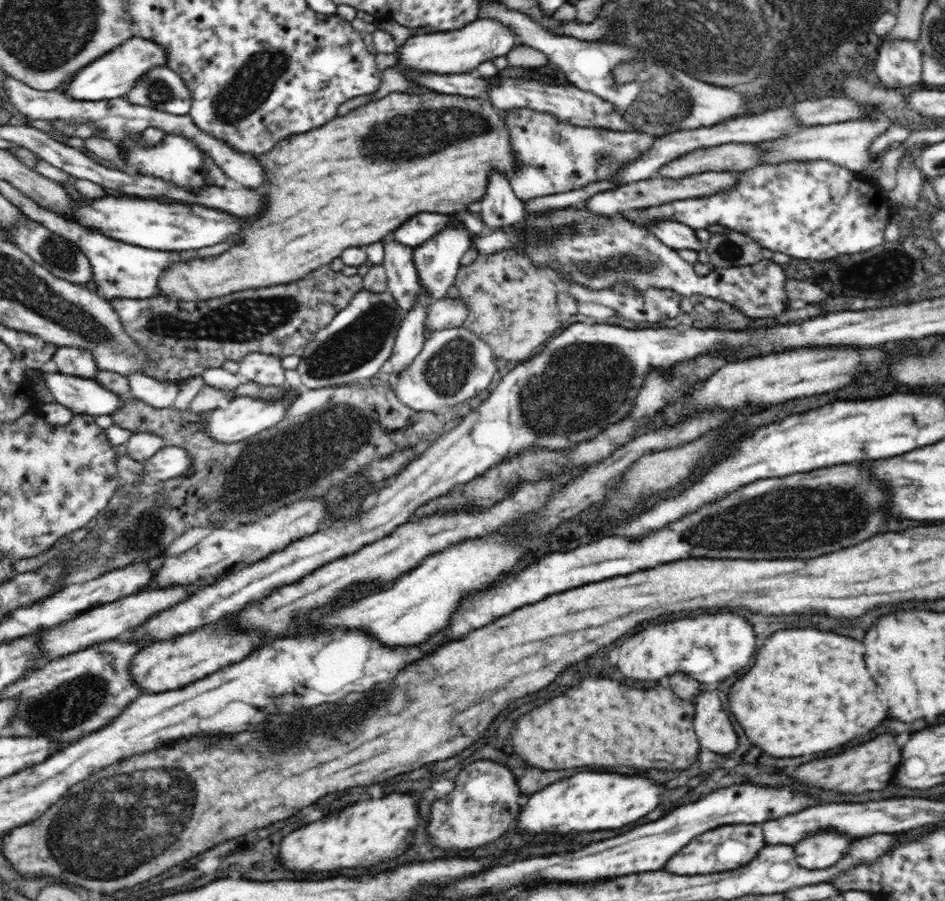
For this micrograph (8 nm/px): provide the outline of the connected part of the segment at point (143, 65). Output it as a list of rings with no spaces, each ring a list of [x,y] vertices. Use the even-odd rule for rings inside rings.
[[[135,35],[120,44],[112,52],[104,53],[94,62],[77,71],[70,79],[65,95],[78,101],[107,101],[112,98],[125,98],[132,87],[156,65],[166,65],[166,51],[155,42]]]

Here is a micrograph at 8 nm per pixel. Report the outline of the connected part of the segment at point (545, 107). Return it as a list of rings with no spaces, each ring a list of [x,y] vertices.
[[[488,77],[488,83],[490,83],[490,88],[486,90],[486,97],[492,101],[492,106],[498,108],[503,113],[504,110],[510,108],[529,108],[530,110],[535,110],[536,112],[544,112],[554,115],[556,118],[560,119],[564,123],[570,123],[570,125],[576,127],[594,128],[610,131],[634,131],[633,125],[628,123],[624,119],[624,115],[618,113],[616,105],[612,102],[608,102],[600,96],[580,90],[578,87],[570,84],[556,85],[547,84],[546,82],[541,82],[540,80],[534,79],[524,79],[520,78],[516,80],[512,77]]]

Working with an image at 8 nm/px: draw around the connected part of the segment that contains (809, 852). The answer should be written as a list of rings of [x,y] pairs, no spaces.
[[[822,830],[820,834],[800,840],[796,846],[796,862],[808,870],[820,870],[836,864],[847,855],[850,838],[834,830]]]

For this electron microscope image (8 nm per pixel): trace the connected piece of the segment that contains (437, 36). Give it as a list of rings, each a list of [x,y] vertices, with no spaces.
[[[493,18],[476,19],[453,31],[434,31],[412,35],[403,46],[396,48],[397,64],[405,70],[419,70],[428,74],[468,73],[481,62],[492,61],[497,56],[506,56],[521,44],[517,34]]]

